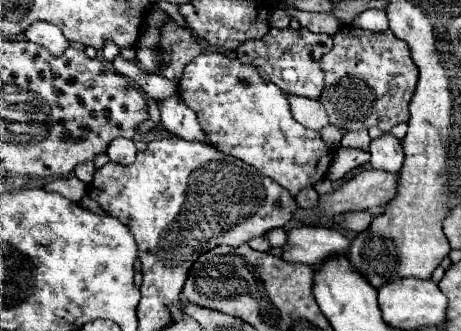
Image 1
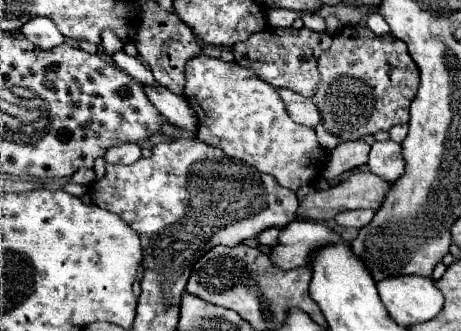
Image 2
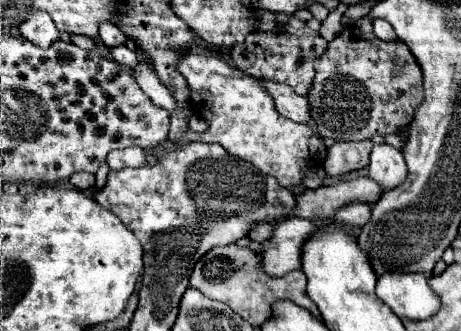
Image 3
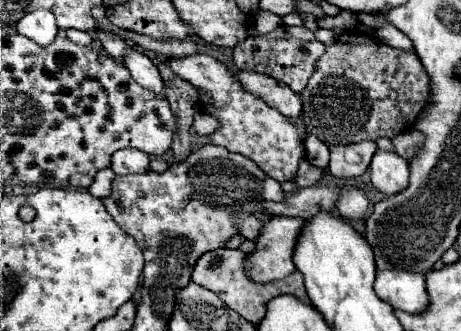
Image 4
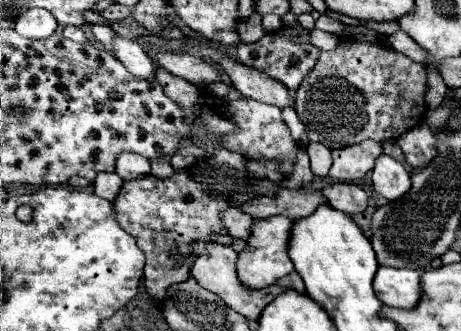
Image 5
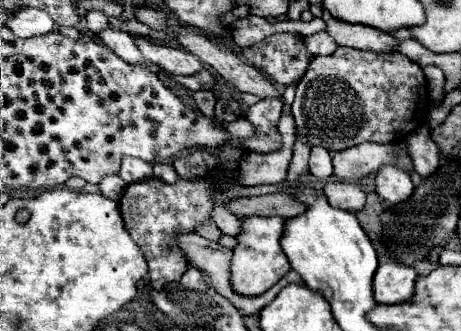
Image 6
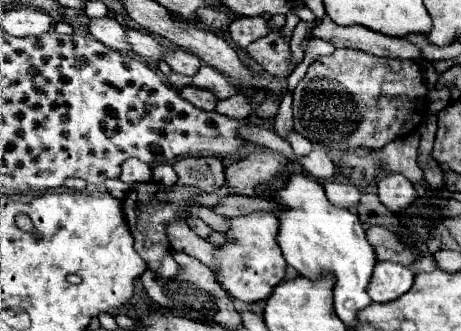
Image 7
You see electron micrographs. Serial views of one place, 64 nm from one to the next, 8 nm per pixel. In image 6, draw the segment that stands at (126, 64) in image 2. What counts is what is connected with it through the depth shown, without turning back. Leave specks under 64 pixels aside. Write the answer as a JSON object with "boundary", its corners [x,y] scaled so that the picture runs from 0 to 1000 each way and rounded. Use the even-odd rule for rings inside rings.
{"boundary":[[[191,36],[187,66],[191,66],[191,91],[200,103],[217,103],[217,91],[226,91],[234,79],[234,54],[221,36]]]}

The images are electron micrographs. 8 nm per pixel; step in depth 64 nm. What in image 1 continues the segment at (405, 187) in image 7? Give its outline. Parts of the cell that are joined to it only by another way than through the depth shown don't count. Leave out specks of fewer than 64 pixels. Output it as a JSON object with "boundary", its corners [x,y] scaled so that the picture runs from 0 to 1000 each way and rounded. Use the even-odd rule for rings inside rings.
{"boundary":[[[829,405],[824,417],[803,429],[803,495],[816,514],[837,514],[837,520],[868,520],[872,489],[876,489],[876,459],[872,459],[872,429],[850,411],[850,405]]]}

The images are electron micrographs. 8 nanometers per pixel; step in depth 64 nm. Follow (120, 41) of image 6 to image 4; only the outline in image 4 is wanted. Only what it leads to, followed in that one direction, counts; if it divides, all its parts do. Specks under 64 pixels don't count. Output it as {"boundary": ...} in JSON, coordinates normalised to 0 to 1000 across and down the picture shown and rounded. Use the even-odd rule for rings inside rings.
{"boundary":[[[282,145],[278,163],[273,163],[273,175],[269,175],[269,193],[282,211],[286,236],[308,266],[321,266],[325,278],[334,278],[338,290],[347,290],[351,302],[360,302],[360,290],[356,290],[356,248],[347,242],[343,205],[330,193],[330,181],[317,163],[295,157],[295,151]]]}

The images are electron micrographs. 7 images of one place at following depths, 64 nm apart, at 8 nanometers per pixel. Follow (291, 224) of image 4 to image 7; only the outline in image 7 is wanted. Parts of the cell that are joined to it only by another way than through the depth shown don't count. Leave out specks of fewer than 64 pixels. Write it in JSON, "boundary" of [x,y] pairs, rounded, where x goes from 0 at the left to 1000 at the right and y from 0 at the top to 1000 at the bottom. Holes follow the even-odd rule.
{"boundary":[[[551,640],[538,653],[521,653],[499,665],[503,689],[490,701],[495,737],[477,743],[477,767],[469,773],[482,822],[482,864],[495,888],[521,912],[564,912],[577,906],[590,876],[612,852],[620,822],[620,785],[599,731],[603,713],[603,659],[573,640]]]}

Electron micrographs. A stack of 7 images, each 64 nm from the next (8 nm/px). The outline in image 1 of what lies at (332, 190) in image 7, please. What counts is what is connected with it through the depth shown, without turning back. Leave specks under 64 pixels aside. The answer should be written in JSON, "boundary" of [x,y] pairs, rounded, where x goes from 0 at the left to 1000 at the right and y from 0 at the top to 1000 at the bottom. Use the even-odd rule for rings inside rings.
{"boundary":[[[751,640],[751,659],[742,665],[742,689],[764,695],[764,701],[790,701],[807,677],[807,653],[794,640]]]}

